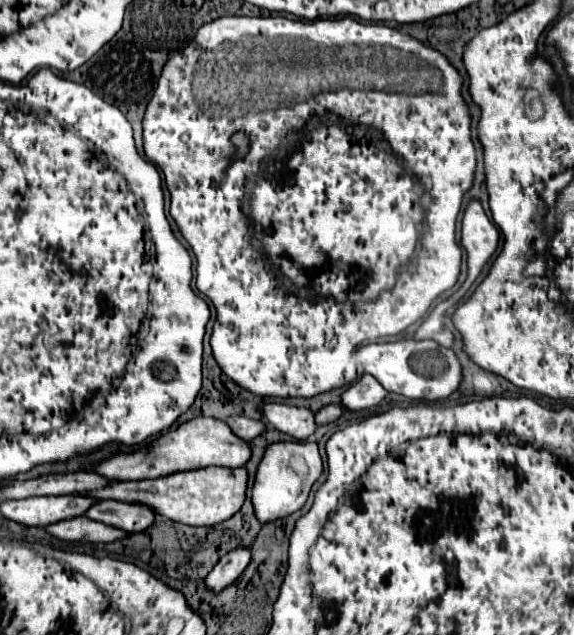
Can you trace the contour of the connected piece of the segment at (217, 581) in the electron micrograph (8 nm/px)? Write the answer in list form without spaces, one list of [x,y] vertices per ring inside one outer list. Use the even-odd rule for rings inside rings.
[[[238,548],[230,554],[226,554],[224,558],[220,558],[220,562],[214,566],[214,570],[204,578],[206,588],[214,594],[226,590],[228,586],[232,586],[238,580],[238,576],[244,572],[248,562],[250,562],[250,550],[246,550],[246,548]]]

